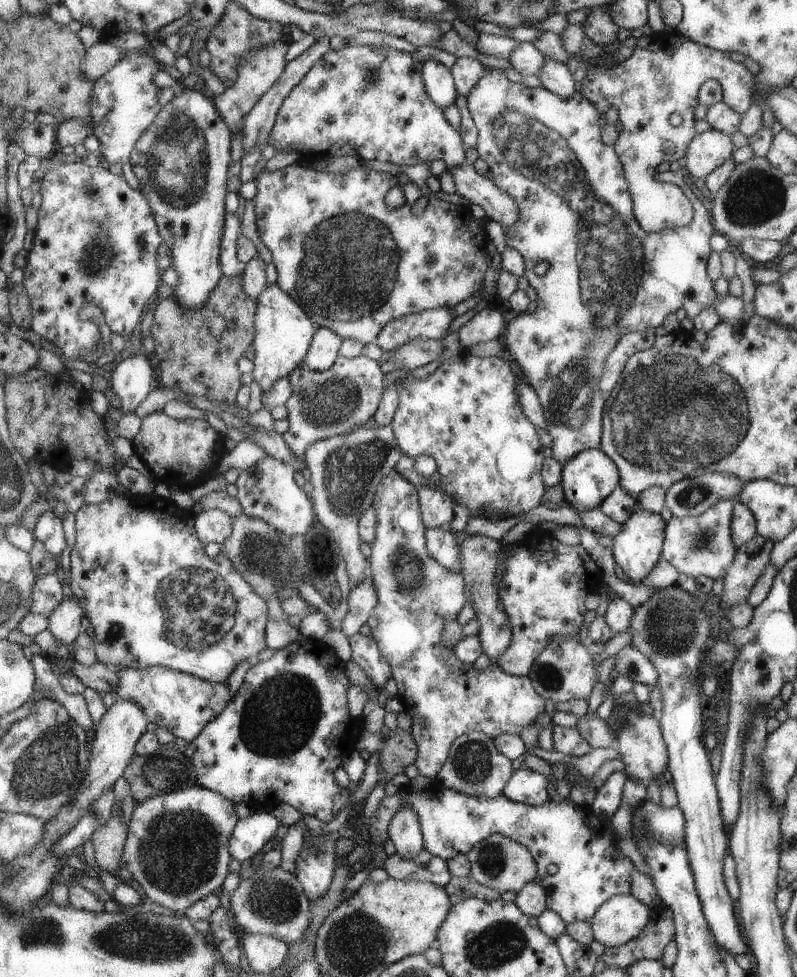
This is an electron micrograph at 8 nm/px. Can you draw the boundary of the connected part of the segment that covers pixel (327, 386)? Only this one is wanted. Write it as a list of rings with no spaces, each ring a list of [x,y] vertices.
[[[337,355],[333,364],[321,372],[295,367],[286,376],[292,391],[284,402],[288,428],[280,434],[291,454],[303,461],[304,452],[312,442],[347,433],[351,426],[365,426],[381,400],[383,375],[379,363],[363,355],[353,358]]]

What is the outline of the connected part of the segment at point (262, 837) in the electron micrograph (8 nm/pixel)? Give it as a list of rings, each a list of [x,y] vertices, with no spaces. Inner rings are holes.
[[[253,808],[250,815],[238,820],[237,826],[231,832],[229,838],[231,858],[243,864],[263,848],[279,825],[280,822],[271,812],[265,813],[259,808]]]

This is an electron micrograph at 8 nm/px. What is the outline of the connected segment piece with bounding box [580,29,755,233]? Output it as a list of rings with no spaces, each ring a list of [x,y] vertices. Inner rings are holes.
[[[668,29],[653,36],[646,48],[632,50],[629,58],[617,62],[612,67],[607,67],[606,63],[594,64],[582,78],[581,96],[594,104],[601,117],[609,107],[615,107],[618,110],[617,124],[620,128],[617,140],[612,147],[622,161],[630,196],[633,198],[635,220],[647,233],[682,227],[692,219],[692,204],[687,200],[683,191],[671,183],[655,180],[653,173],[656,172],[655,167],[663,160],[670,163],[673,160],[679,160],[686,154],[687,145],[694,138],[695,96],[697,96],[699,86],[707,78],[717,78],[716,81],[722,88],[722,100],[735,109],[735,112],[745,112],[753,102],[752,92],[755,77],[745,69],[742,63],[731,61],[728,53],[687,40],[687,37]]]

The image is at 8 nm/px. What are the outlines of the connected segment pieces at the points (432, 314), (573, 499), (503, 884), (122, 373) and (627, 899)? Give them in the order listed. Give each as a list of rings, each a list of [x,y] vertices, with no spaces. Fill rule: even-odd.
[[[439,307],[403,315],[398,319],[390,320],[378,332],[378,336],[373,340],[373,343],[387,355],[414,338],[443,338],[453,318],[455,318],[453,308],[449,307]]]
[[[597,449],[578,452],[573,459],[562,465],[560,483],[564,500],[577,513],[586,509],[597,508],[603,502],[603,499],[606,499],[618,486],[620,476],[616,464],[605,453]]]
[[[499,833],[490,834],[481,843],[475,844],[466,855],[470,862],[468,878],[483,886],[491,887],[500,894],[507,890],[515,893],[521,891],[527,883],[534,880],[537,874],[537,865],[529,850],[517,841]]]
[[[140,353],[121,361],[109,376],[113,389],[120,397],[121,414],[132,413],[156,385],[153,375],[155,364],[150,356]]]
[[[630,892],[613,895],[589,919],[594,940],[616,947],[634,939],[649,920],[650,909]]]

